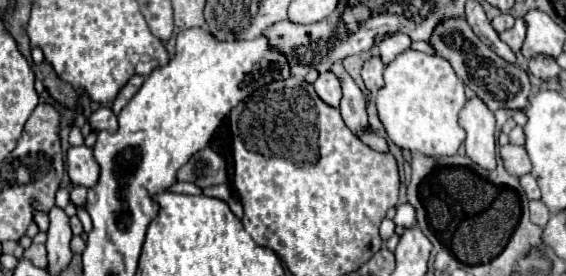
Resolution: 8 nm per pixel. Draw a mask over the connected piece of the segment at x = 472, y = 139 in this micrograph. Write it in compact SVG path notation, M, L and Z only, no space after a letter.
M470 98L458 118L460 126L466 130L466 154L478 166L486 170L496 168L496 142L494 142L494 114L478 98Z

